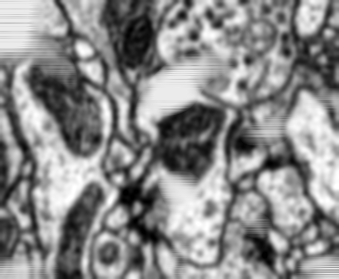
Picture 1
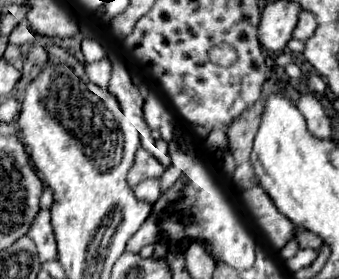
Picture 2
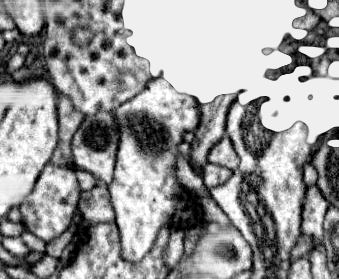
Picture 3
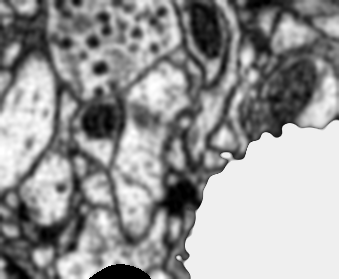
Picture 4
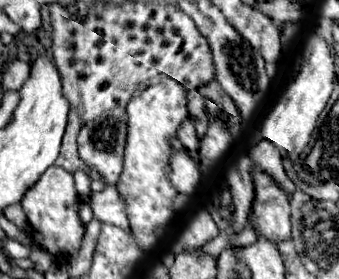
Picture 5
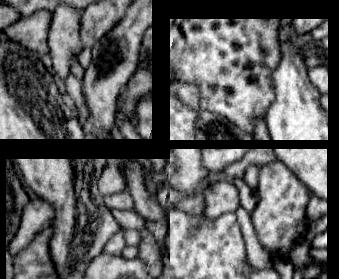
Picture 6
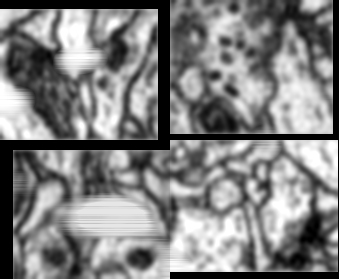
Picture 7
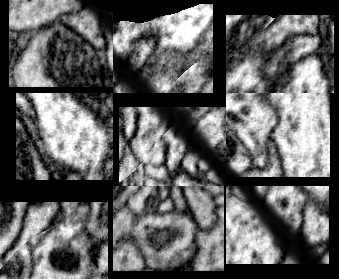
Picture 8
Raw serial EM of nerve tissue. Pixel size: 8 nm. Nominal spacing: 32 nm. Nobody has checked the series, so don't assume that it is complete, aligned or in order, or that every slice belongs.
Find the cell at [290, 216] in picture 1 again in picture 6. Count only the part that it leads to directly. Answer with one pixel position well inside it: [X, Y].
[280, 219]

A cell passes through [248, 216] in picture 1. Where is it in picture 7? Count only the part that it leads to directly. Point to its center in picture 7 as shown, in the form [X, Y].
[226, 192]

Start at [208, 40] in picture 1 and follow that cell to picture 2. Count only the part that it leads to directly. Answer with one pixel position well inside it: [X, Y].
[162, 63]

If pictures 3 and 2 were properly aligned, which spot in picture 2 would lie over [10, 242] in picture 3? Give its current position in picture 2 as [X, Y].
[310, 254]

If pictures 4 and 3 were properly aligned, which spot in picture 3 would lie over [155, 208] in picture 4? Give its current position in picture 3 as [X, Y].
[157, 222]

